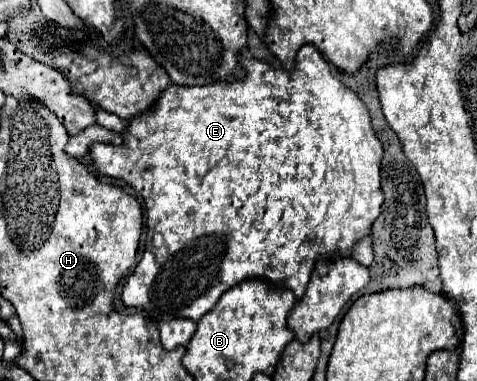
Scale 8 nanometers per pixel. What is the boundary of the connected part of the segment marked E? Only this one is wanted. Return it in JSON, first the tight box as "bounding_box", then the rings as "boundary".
{"bounding_box":[89,45,383,321],"boundary":[[[303,45],[295,57],[295,69],[287,71],[285,67],[271,67],[259,59],[243,59],[241,67],[245,69],[245,77],[239,81],[215,81],[209,85],[169,85],[163,89],[159,99],[151,109],[129,119],[127,129],[121,135],[123,143],[93,143],[89,147],[89,155],[93,159],[93,167],[99,175],[109,175],[123,179],[129,183],[145,201],[147,207],[147,229],[155,233],[153,241],[159,243],[155,249],[145,249],[141,261],[129,275],[123,289],[123,303],[127,307],[141,307],[153,321],[171,321],[179,317],[187,317],[199,321],[207,311],[215,307],[219,297],[233,285],[245,279],[267,279],[275,285],[289,287],[297,299],[303,297],[305,287],[309,283],[309,275],[313,271],[315,259],[333,257],[333,255],[349,255],[353,245],[371,231],[373,221],[381,213],[383,193],[379,185],[379,163],[381,163],[381,143],[371,129],[371,117],[361,99],[347,85],[343,85],[333,71],[333,67],[323,59],[323,55],[313,45]]]}

